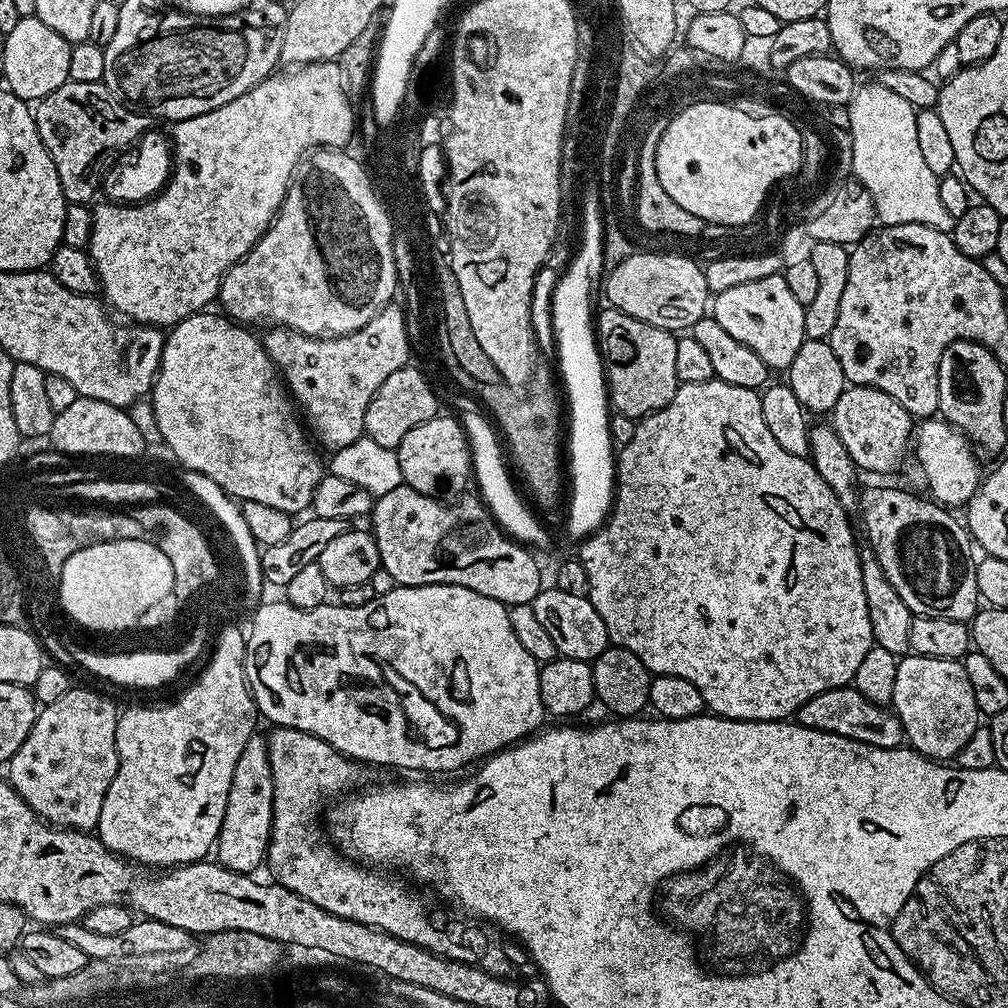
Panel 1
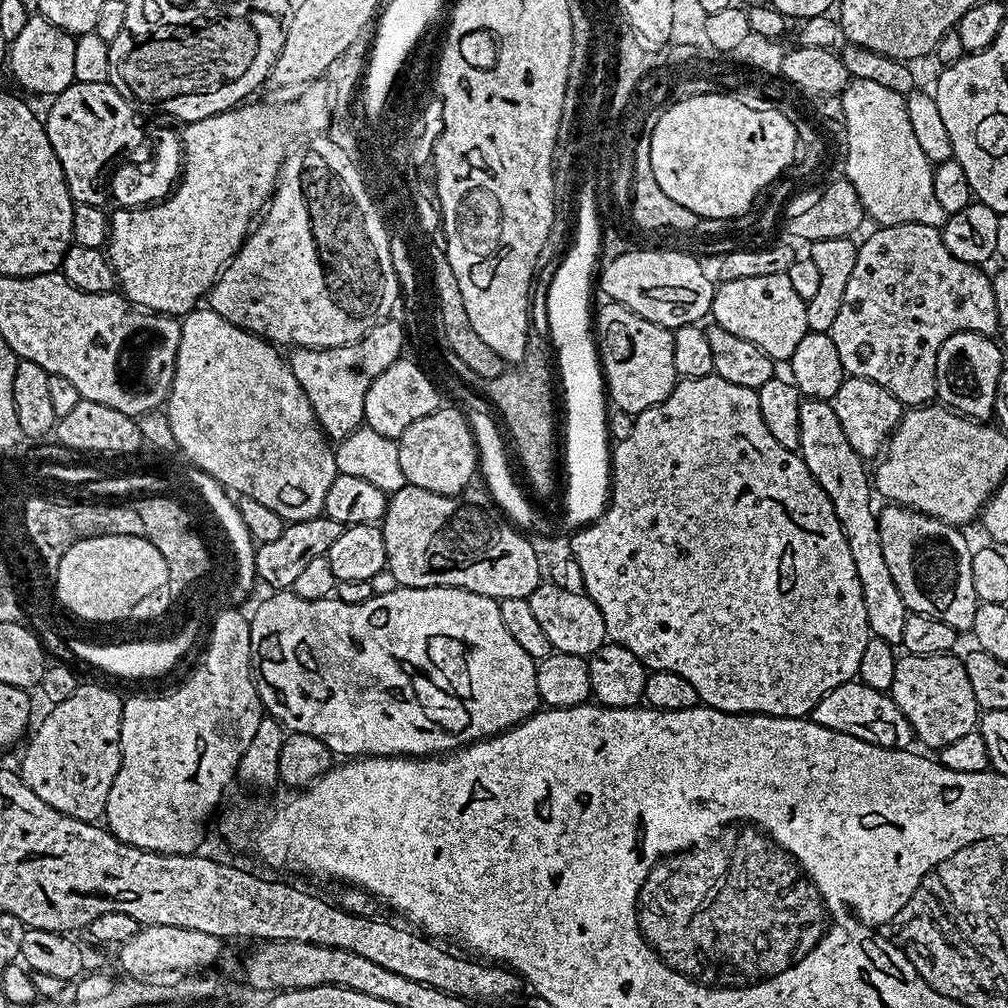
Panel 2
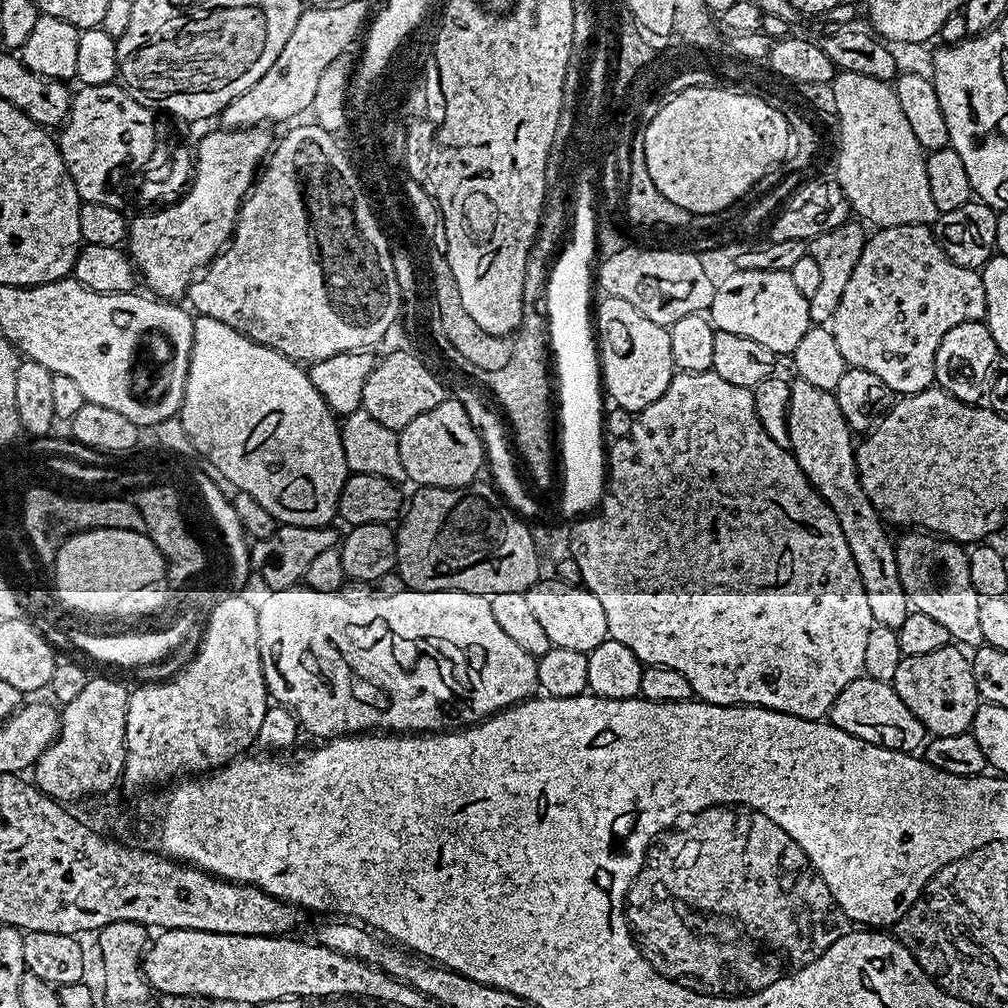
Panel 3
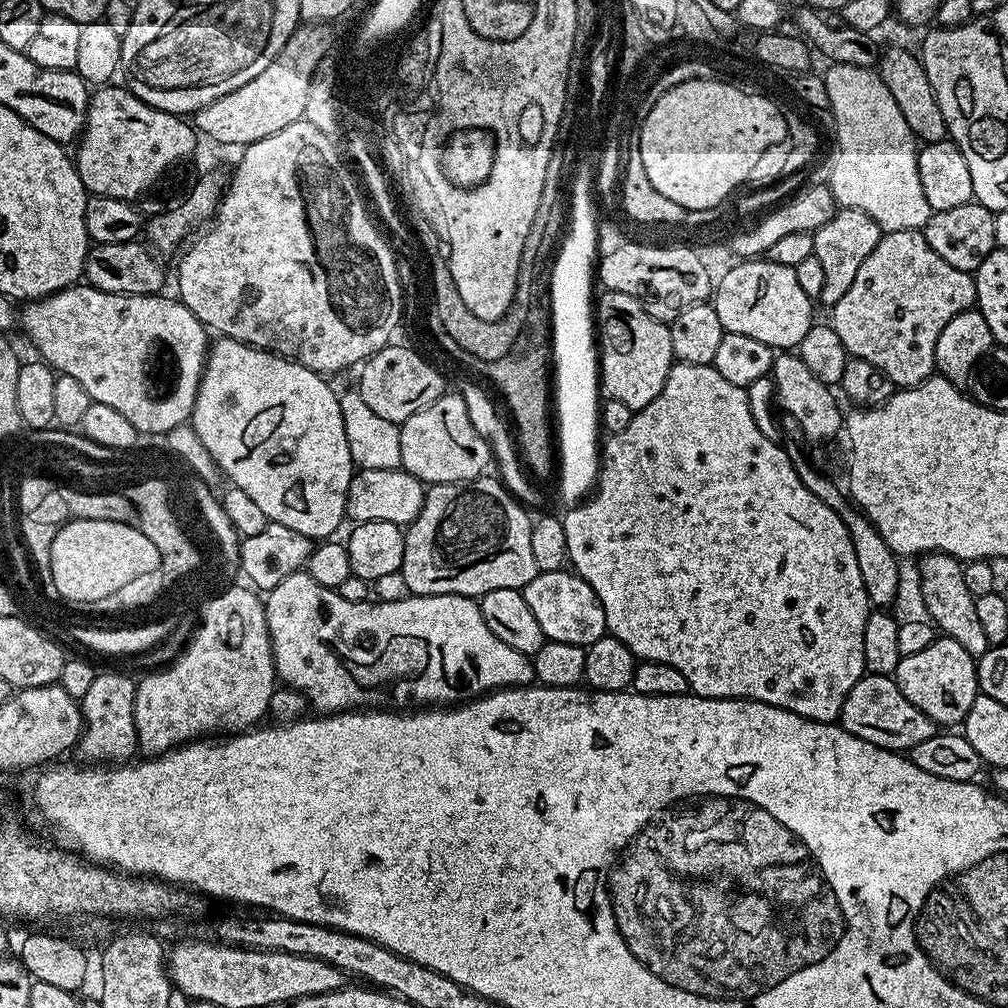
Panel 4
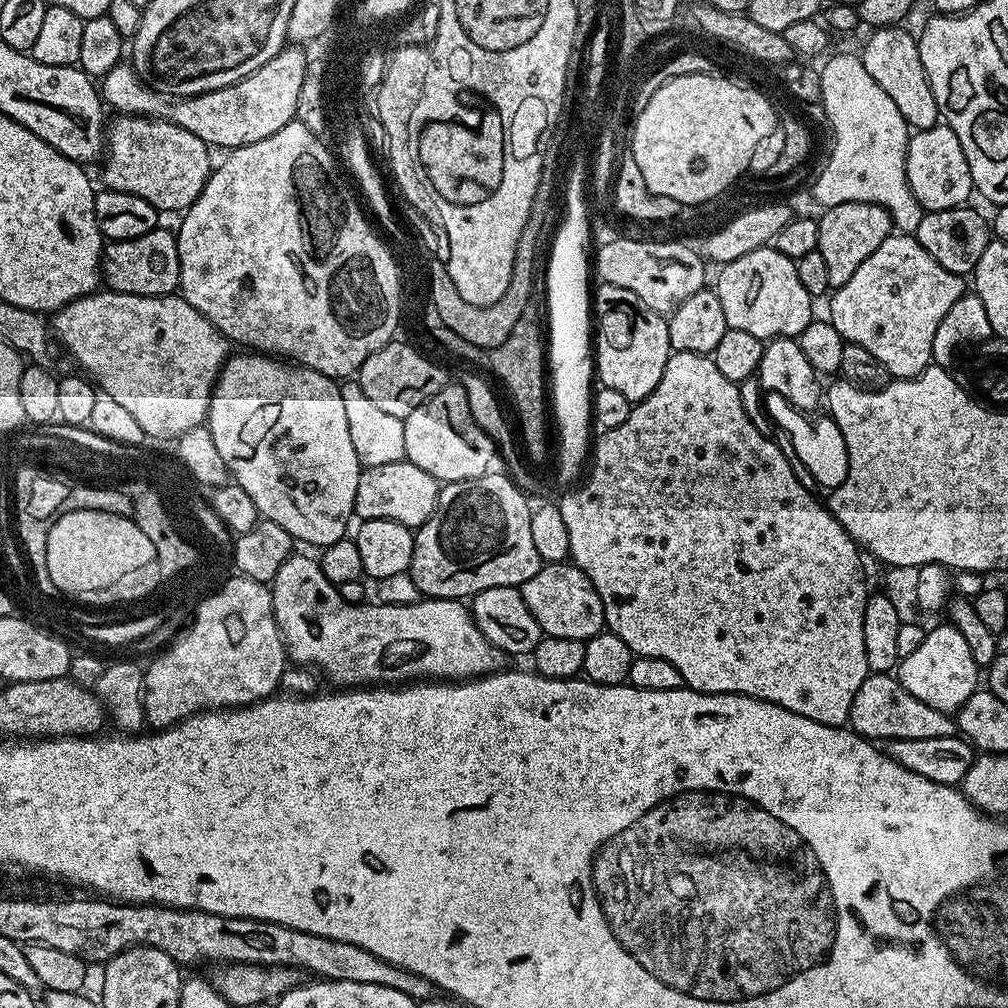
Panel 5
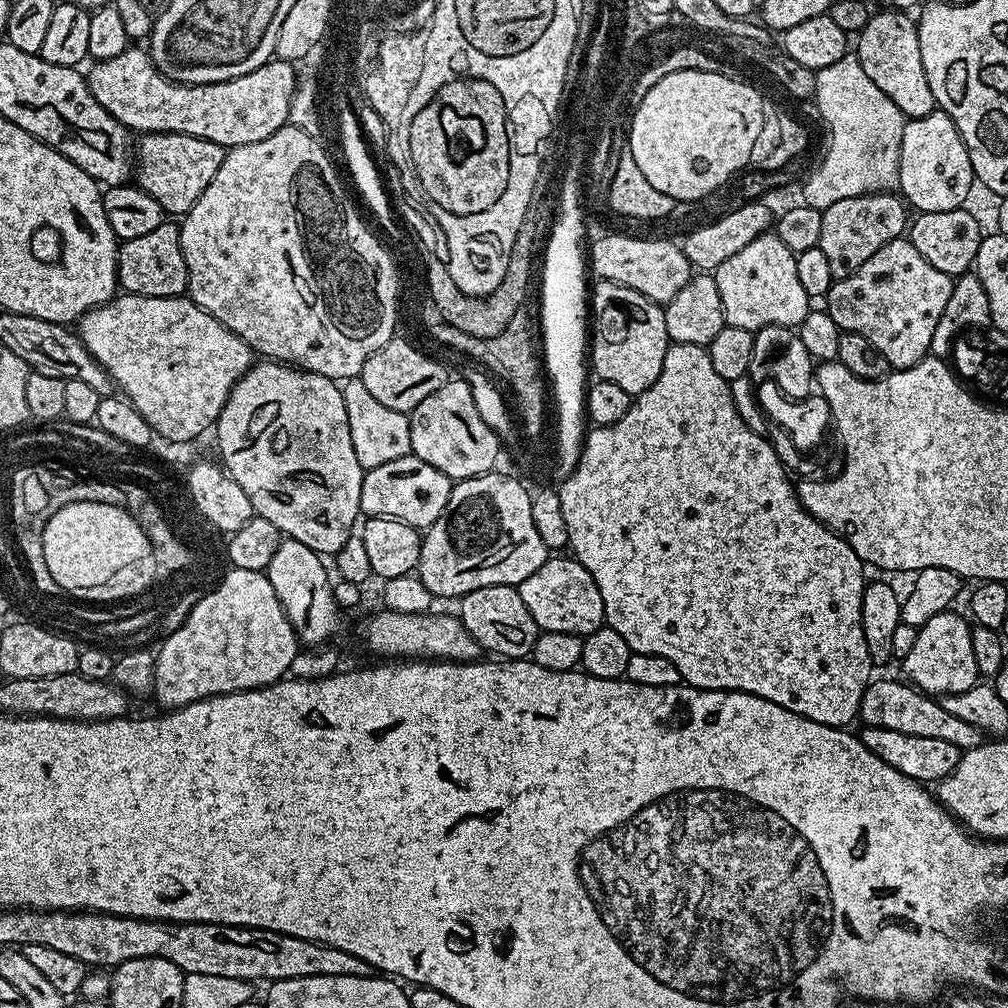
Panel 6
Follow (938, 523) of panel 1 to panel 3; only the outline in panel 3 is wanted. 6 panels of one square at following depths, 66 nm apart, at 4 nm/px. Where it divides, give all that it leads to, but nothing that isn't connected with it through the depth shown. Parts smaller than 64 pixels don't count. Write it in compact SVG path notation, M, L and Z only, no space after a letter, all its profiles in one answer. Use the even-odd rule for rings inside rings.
M926 530L905 532L908 533L900 540L898 538L895 545L898 570L909 605L915 611L930 614L930 618L946 626L953 641L961 645L969 644L972 650L979 648L984 643L982 629L978 626L978 602L981 596L971 582L967 549L955 540Z

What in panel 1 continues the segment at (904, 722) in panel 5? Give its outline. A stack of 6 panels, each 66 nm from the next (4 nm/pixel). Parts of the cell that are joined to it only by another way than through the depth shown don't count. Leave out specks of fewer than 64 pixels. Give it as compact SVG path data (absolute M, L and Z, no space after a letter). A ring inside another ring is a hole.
M855 686L826 690L810 698L800 707L798 723L810 730L838 734L842 738L866 742L875 748L898 748L905 743L904 728L896 713L885 705L870 702Z

